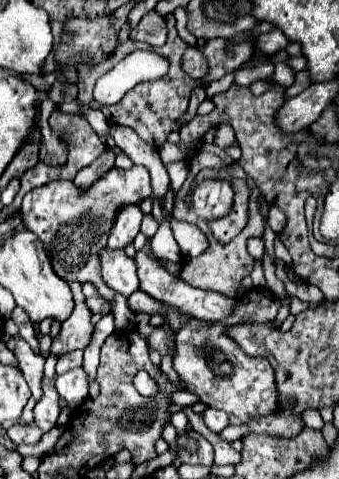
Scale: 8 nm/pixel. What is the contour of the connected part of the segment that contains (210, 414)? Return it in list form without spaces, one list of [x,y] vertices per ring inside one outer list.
[[[211,406],[205,408],[203,420],[209,426],[209,430],[213,430],[213,432],[221,432],[227,426],[227,414],[217,410],[217,408],[211,408]]]

